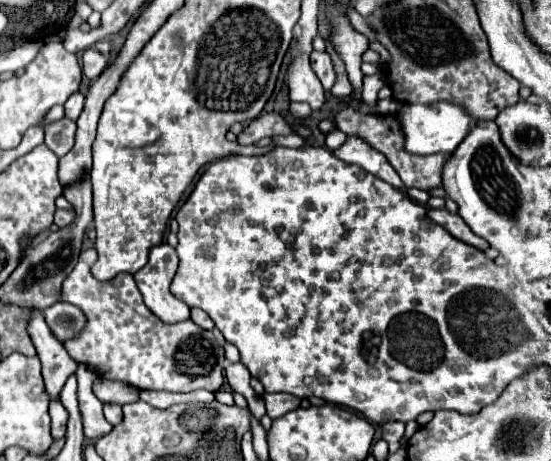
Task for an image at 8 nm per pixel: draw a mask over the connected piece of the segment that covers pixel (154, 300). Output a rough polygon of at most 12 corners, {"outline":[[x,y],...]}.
{"outline":[[160,243],[134,275],[146,307],[164,323],[190,319],[170,293],[176,249]]}

